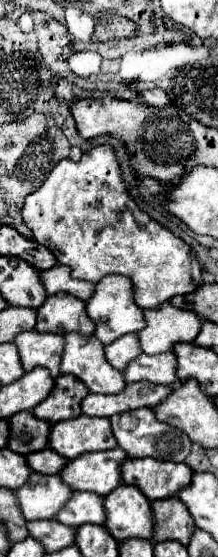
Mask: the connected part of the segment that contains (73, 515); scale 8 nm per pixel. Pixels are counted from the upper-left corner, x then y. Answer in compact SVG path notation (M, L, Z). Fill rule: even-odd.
M75 492L73 498L67 502L63 512L55 516L61 524L67 524L71 528L79 528L83 524L105 524L105 508L103 498L93 492Z

